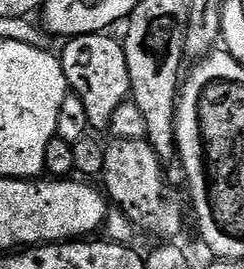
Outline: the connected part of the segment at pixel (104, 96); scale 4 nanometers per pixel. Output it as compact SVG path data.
M107 32L97 34L82 34L70 39L61 53L63 71L70 93L79 97L85 104L85 112L89 112L91 130L106 131L113 120L113 112L128 101L131 92L129 80L129 64L125 64L125 52L122 41L118 37L110 38Z

